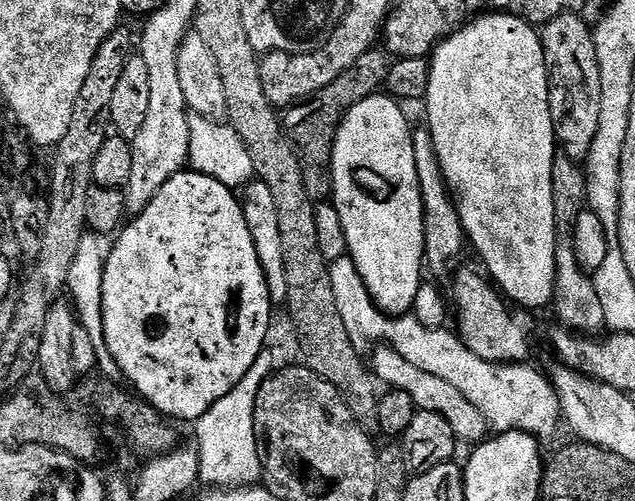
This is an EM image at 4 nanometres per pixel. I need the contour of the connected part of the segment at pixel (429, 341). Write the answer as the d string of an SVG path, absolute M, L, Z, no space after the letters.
M351 258L330 263L329 272L343 325L347 325L347 333L351 333L351 341L357 348L365 349L368 343L394 347L399 357L407 357L411 365L435 377L443 377L443 381L455 385L455 389L459 389L459 393L483 413L486 424L494 432L525 431L541 441L545 441L548 435L558 434L557 422L560 424L563 419L559 397L552 382L546 376L544 379L535 368L525 363L488 363L475 357L461 336L452 330L425 327L412 313L396 317L385 314L375 305Z

